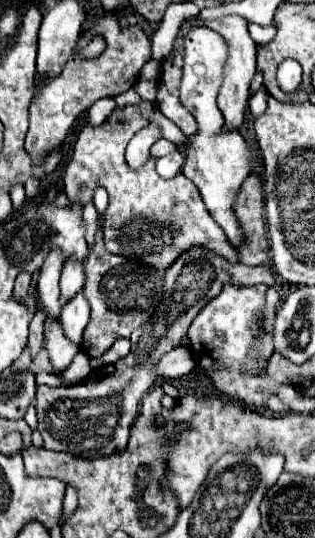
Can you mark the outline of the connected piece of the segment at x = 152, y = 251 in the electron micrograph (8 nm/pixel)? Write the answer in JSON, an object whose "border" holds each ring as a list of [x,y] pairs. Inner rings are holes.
{"border":[[[127,106],[123,110],[113,110],[113,114],[97,128],[85,126],[77,138],[73,148],[73,158],[65,170],[65,194],[72,202],[82,207],[94,196],[95,188],[103,186],[109,192],[109,206],[103,214],[103,234],[105,246],[111,254],[119,256],[135,256],[139,262],[153,266],[157,272],[167,272],[167,266],[185,254],[187,250],[199,246],[207,248],[231,264],[245,264],[245,266],[259,266],[267,264],[267,248],[269,240],[265,234],[263,222],[263,190],[261,180],[249,176],[239,194],[235,204],[235,216],[243,230],[243,244],[237,248],[233,246],[221,226],[211,218],[207,212],[199,190],[195,184],[177,174],[175,178],[161,178],[155,172],[155,158],[151,156],[141,168],[133,170],[125,160],[125,138],[132,138],[141,129],[149,125],[138,108]]]}

